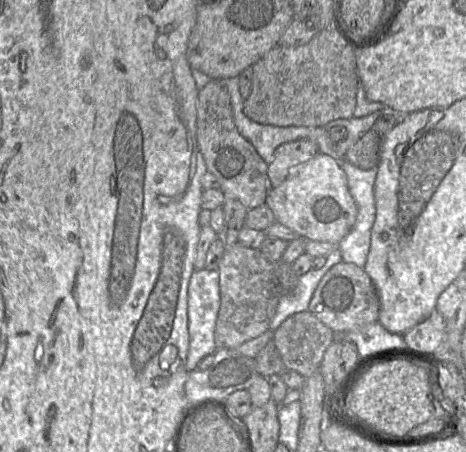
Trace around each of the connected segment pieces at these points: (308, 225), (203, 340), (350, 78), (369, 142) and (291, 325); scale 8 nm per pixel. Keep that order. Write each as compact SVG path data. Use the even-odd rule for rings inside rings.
M319 152L307 162L292 167L288 177L276 188L270 188L265 204L274 213L276 221L306 240L339 242L351 231L357 217L357 205L350 194L346 173L334 158Z
M206 268L193 271L188 286L188 332L189 350L187 355L188 372L197 369L198 363L205 356L217 351L215 329L220 309L219 271Z
M332 27L321 30L304 45L276 45L252 65L252 91L244 100L244 114L259 124L278 127L323 127L336 119L354 117L359 89L356 51L357 47Z
M370 129L347 150L345 159L363 170L378 167L383 137L384 135Z
M306 310L288 317L274 332L273 341L285 367L306 378L319 370L325 351L334 341L334 334L332 329L322 323L312 312Z

